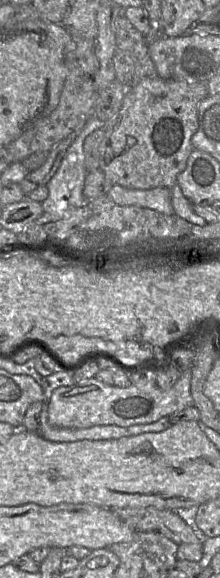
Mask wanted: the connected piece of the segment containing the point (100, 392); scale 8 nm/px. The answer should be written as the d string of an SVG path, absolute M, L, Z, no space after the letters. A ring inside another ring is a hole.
M191 368L186 369L168 390L162 390L158 386L154 389L139 389L133 384L128 387L115 387L95 377L77 382L73 386L58 387L50 397L48 422L53 427L66 429L84 429L99 425L128 427L152 423L194 405L190 391L191 378Z

